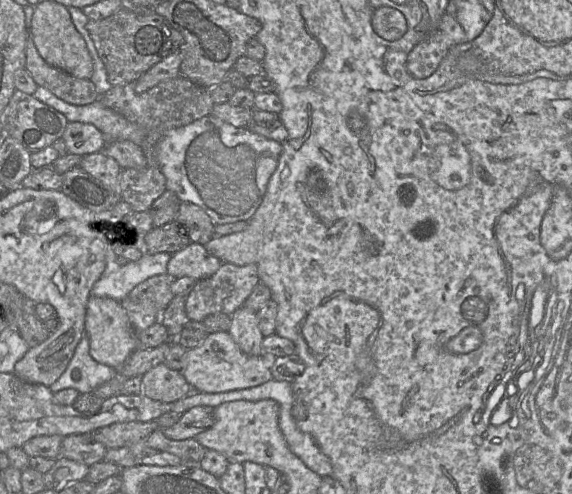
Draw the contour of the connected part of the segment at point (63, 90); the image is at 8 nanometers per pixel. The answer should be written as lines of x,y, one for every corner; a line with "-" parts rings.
30,36
26,39
25,55
25,69
36,85
46,88
61,100
73,105
87,105
99,98
90,79
76,78
45,62

